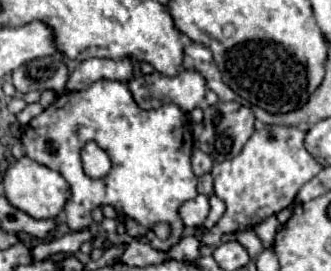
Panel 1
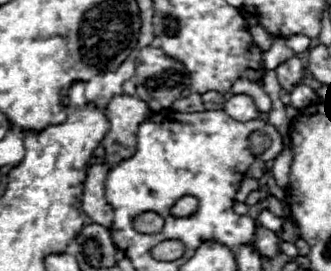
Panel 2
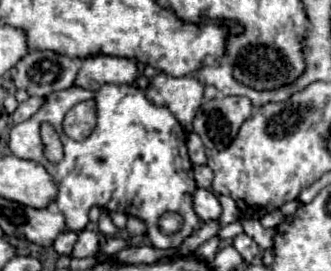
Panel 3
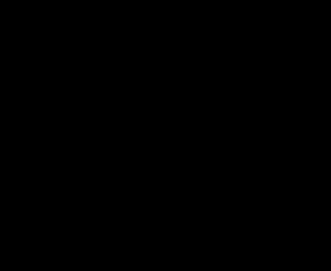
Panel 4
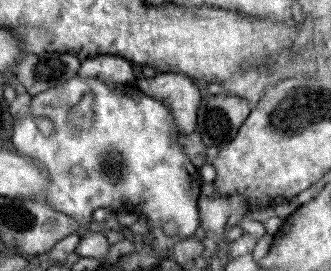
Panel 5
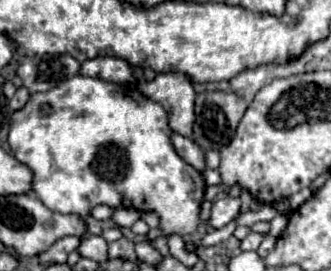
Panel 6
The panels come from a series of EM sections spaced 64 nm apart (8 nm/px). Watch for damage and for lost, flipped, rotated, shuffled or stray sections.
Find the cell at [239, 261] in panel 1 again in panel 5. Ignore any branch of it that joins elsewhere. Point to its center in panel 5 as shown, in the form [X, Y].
[245, 245]

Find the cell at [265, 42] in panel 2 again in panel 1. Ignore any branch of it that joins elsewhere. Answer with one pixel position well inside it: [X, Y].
[267, 231]

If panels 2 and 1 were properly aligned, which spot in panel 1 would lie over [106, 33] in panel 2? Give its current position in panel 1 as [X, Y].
[264, 69]

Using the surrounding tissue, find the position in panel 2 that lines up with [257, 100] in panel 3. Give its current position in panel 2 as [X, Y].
[141, 42]

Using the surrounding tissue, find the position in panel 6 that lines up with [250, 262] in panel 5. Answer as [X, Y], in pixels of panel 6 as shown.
[254, 261]

